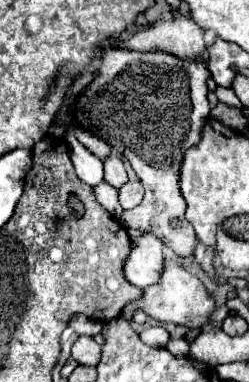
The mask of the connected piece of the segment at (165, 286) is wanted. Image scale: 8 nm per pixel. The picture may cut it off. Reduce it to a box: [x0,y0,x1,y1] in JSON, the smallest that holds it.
[122,260,216,330]

